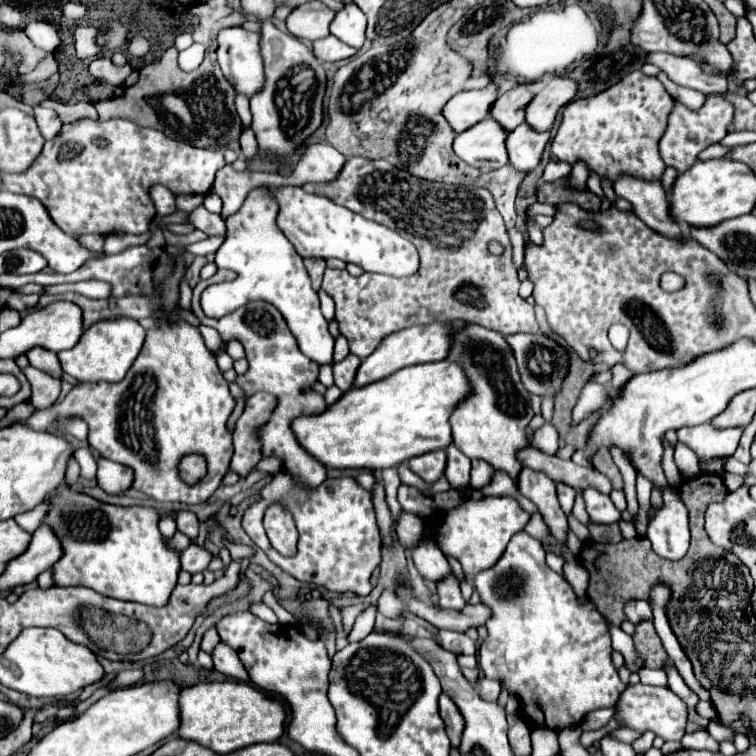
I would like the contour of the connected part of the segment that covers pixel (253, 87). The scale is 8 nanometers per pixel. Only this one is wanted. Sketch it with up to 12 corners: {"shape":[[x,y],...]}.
{"shape":[[218,32],[218,64],[238,94],[264,88],[258,32]]}

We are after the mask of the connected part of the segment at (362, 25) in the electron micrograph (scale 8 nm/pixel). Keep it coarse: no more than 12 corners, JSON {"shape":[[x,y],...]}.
{"shape":[[356,4],[336,12],[330,34],[356,50],[366,16]]}

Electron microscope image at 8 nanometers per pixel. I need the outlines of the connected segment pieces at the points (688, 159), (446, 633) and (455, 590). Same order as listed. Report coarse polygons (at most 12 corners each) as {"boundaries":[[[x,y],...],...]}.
{"boundaries":[[[708,96],[692,112],[676,102],[660,152],[680,174],[728,134],[734,108]],[[440,630],[442,646],[452,654],[474,654],[464,632]],[[454,574],[436,582],[442,608],[462,608],[460,594]]]}

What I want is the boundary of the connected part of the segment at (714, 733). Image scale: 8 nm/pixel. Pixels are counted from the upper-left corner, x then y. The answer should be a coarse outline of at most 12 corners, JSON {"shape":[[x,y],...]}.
{"shape":[[711,720],[706,730],[717,742],[733,742],[732,730]]}

